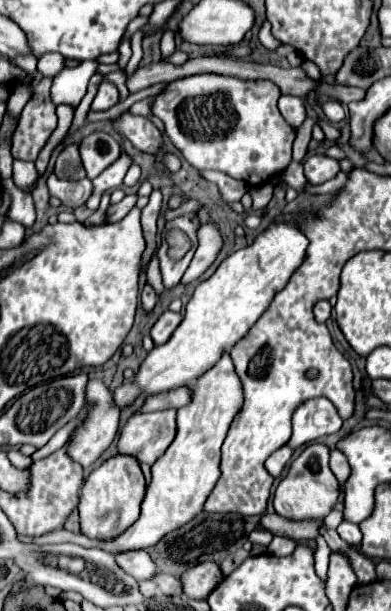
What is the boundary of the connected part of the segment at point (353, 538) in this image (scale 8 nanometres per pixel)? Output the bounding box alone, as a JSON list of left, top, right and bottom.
[337,521,361,547]

